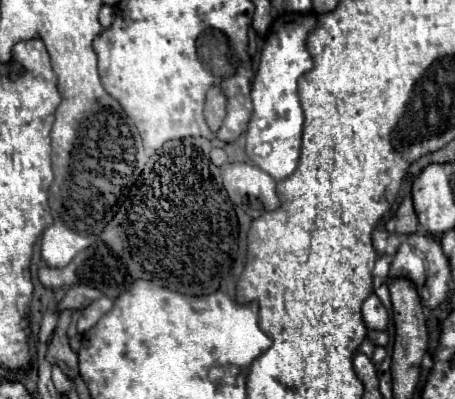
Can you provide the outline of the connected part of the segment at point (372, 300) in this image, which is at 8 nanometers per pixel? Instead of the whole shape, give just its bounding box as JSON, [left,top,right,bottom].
[362,294,388,330]

